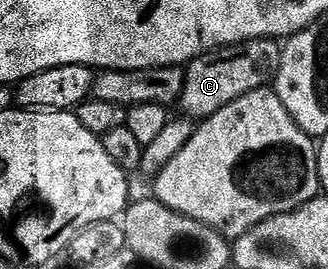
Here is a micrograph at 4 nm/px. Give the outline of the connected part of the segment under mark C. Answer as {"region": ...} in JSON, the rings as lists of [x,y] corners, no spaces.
{"region":[[[250,39],[244,43],[234,43],[231,47],[216,47],[214,51],[199,55],[186,64],[183,73],[185,85],[178,102],[178,106],[183,107],[182,114],[192,121],[211,119],[213,113],[225,109],[229,101],[237,101],[237,97],[245,97],[245,93],[253,93],[253,89],[271,87],[281,69],[282,56],[282,46],[274,39]]]}

